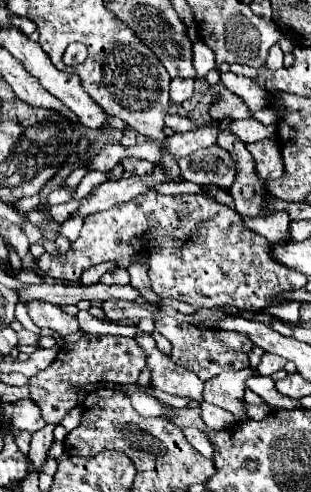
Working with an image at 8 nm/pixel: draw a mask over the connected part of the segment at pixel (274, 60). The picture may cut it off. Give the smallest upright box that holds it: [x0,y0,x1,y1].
[268,44,284,68]

